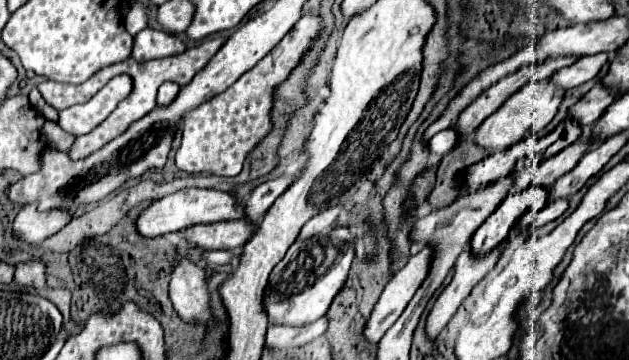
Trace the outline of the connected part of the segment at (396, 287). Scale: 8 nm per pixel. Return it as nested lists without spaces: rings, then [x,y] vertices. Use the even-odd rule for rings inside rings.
[[[423,248],[415,256],[409,258],[407,266],[401,268],[391,282],[385,286],[379,302],[375,304],[367,324],[365,324],[365,338],[371,344],[377,344],[383,334],[395,324],[395,320],[401,316],[417,288],[427,276],[429,270],[429,260],[431,260],[431,250]]]

